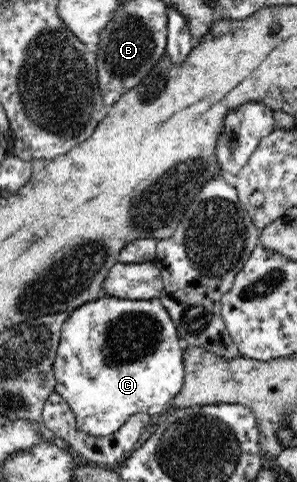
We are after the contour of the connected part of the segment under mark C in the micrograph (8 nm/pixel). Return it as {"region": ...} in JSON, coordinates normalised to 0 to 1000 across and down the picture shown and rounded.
{"region":[[[347,614],[316,624],[290,624],[276,633],[263,633],[249,645],[232,649],[229,662],[215,666],[205,683],[205,703],[192,722],[189,747],[178,755],[178,770],[189,799],[185,809],[236,842],[236,851],[249,855],[259,884],[296,902],[347,902],[391,898],[418,876],[451,859],[505,859],[508,863],[549,859],[586,824],[606,815],[623,788],[620,732],[623,724],[606,720],[606,699],[599,697],[593,676],[572,658],[559,639],[545,633],[535,618],[525,620],[404,620],[401,616]]]}

